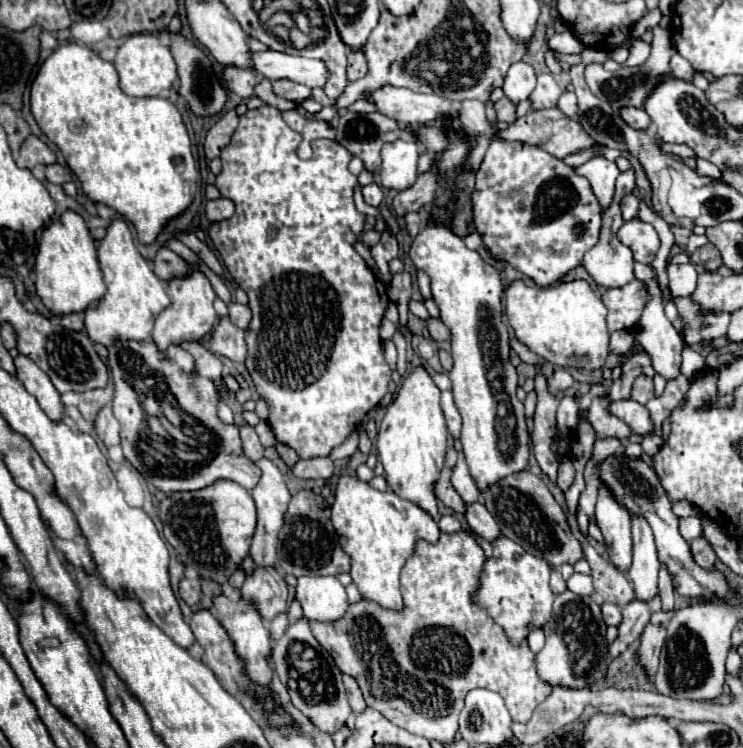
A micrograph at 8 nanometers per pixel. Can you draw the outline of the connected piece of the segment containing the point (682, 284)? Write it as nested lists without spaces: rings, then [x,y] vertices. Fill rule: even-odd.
[[[669,263],[667,273],[669,273],[669,287],[673,297],[687,297],[695,291],[697,271],[693,263],[685,263],[685,265]]]

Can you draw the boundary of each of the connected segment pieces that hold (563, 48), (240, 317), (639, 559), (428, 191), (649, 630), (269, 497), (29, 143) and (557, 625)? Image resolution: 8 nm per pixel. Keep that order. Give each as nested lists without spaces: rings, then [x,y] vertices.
[[[563,31],[563,33],[555,33],[551,39],[549,39],[549,47],[557,53],[567,53],[567,55],[577,55],[583,45],[581,41],[571,33],[571,31]]]
[[[231,301],[227,307],[229,307],[229,319],[231,319],[237,327],[247,329],[247,325],[249,325],[249,321],[251,321],[251,311],[249,311],[249,307],[247,307],[247,305],[239,305],[239,303],[233,303],[233,301]]]
[[[631,517],[633,523],[633,565],[629,569],[629,579],[635,587],[635,599],[651,601],[657,589],[659,559],[653,541],[653,531],[643,517]]]
[[[427,171],[417,177],[415,185],[411,185],[405,191],[399,191],[393,199],[393,209],[397,215],[407,215],[411,211],[421,211],[425,205],[429,205],[437,191],[437,175],[435,171]]]
[[[647,625],[645,627],[645,631],[641,635],[641,645],[635,655],[637,655],[637,663],[641,665],[647,681],[653,681],[663,641],[665,641],[665,627],[663,625]]]
[[[259,459],[257,467],[263,471],[263,477],[259,479],[257,487],[253,489],[253,499],[257,505],[257,531],[253,535],[253,545],[251,545],[251,557],[255,561],[257,567],[275,567],[277,561],[277,543],[279,543],[279,527],[283,527],[283,515],[287,513],[287,505],[289,505],[289,489],[283,481],[281,471],[269,461],[269,459]]]
[[[29,135],[25,141],[23,141],[23,147],[19,149],[19,159],[17,159],[17,165],[19,167],[25,167],[25,169],[33,169],[35,165],[51,165],[55,163],[55,153],[35,135]]]
[[[563,591],[555,597],[553,617],[545,625],[545,647],[537,653],[537,671],[543,683],[551,683],[551,687],[571,687],[585,689],[607,679],[607,625],[601,617],[601,607],[591,597],[575,595],[573,591]]]

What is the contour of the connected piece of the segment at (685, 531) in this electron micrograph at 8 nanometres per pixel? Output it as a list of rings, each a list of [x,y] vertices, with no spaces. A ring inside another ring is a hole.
[[[687,517],[687,519],[681,519],[679,531],[681,531],[681,535],[683,535],[687,541],[701,537],[701,535],[703,535],[701,519],[699,519],[699,517]]]

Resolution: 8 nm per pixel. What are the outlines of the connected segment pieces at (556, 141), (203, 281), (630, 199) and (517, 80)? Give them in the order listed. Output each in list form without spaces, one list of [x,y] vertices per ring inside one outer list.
[[[559,109],[529,111],[525,117],[517,119],[515,123],[511,123],[509,129],[499,131],[497,137],[503,137],[503,139],[507,139],[507,141],[525,141],[525,143],[529,143],[529,145],[537,145],[537,147],[541,147],[543,151],[547,151],[547,153],[551,153],[551,155],[555,155],[555,157],[559,157],[559,159],[563,159],[565,155],[569,155],[569,153],[573,153],[573,151],[579,151],[579,149],[587,149],[587,147],[597,145],[597,143],[585,133],[585,129],[583,129],[577,121],[569,119],[569,117],[563,115]]]
[[[191,267],[191,273],[187,277],[169,281],[167,289],[171,295],[171,305],[159,313],[153,335],[151,335],[157,349],[161,353],[165,353],[167,347],[171,347],[171,345],[181,345],[181,343],[189,343],[189,341],[205,343],[211,337],[211,331],[217,323],[217,313],[213,309],[213,301],[217,295],[209,283],[209,279],[203,273],[199,273],[195,267]]]
[[[627,195],[621,201],[621,211],[623,211],[623,219],[635,219],[637,211],[639,211],[639,199],[635,195]]]
[[[517,61],[509,67],[505,83],[503,83],[503,93],[509,97],[513,103],[525,101],[535,89],[535,71],[529,63]]]

